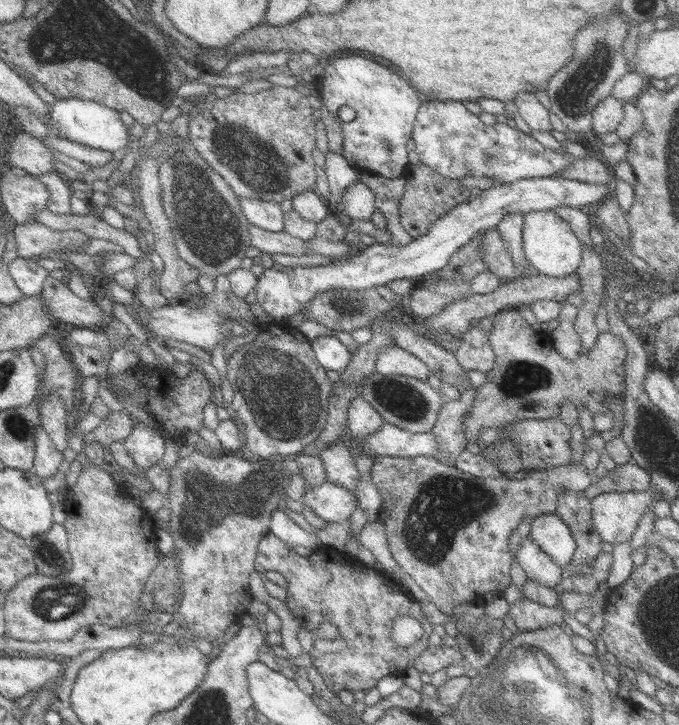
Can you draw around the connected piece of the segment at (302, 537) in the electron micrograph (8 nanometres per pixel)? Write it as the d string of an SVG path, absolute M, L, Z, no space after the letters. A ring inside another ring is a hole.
M274 511L270 518L269 532L290 547L302 546L311 551L320 549L322 543L310 532L298 526L284 511Z

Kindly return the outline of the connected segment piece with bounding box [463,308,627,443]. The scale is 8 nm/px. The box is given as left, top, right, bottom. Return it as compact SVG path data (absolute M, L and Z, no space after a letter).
M514 308L498 311L493 316L492 324L488 341L495 355L495 364L486 373L486 382L477 388L474 400L463 420L467 442L476 443L479 428L496 429L522 420L546 420L558 417L564 403L572 403L577 408L585 404L593 416L598 413L606 414L608 410L605 396L622 394L627 350L624 341L610 331L600 333L596 344L588 352L578 355L576 361L566 361L556 353L554 347L550 345L550 340L548 344L542 343L540 333L533 333L528 323Z

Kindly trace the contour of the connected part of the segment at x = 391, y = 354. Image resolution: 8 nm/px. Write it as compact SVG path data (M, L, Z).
M390 345L383 346L378 351L378 359L376 359L375 372L378 374L400 375L414 377L416 380L426 381L433 372L418 360L411 356L399 346Z

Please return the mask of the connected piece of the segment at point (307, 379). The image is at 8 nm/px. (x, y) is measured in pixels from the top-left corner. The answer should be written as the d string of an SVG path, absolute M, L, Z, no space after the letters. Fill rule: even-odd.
M265 318L260 322L260 332L256 336L255 340L248 342L245 345L240 345L232 352L232 356L227 360L227 370L226 378L233 387L234 397L231 402L231 407L237 412L239 420L235 420L235 423L241 428L241 431L246 436L246 442L244 446L244 451L247 452L250 458L256 459L267 459L272 460L274 457L278 456L281 458L294 456L301 454L302 448L308 446L319 437L320 432L325 427L325 422L328 414L329 399L331 398L331 393L333 392L334 382L332 382L326 375L327 370L318 365L315 360L313 348L311 341L308 340L296 327L293 327L288 322L276 321L272 319Z

